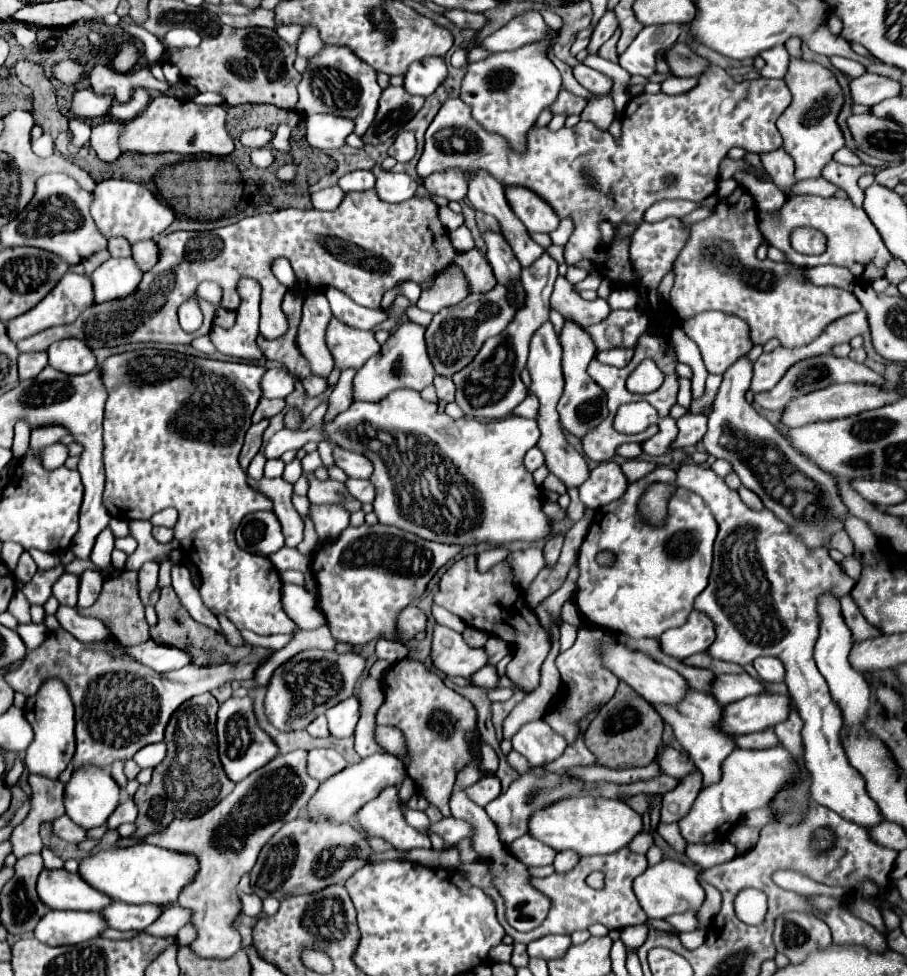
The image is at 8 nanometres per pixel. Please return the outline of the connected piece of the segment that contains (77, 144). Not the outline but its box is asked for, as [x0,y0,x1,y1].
[69,122,91,148]

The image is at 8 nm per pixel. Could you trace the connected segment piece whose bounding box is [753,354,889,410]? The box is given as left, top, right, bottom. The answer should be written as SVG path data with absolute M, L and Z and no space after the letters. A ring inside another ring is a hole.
M825 354L825 356L815 356L815 358L807 358L797 362L795 366L791 366L787 370L787 374L781 378L781 382L777 382L777 386L769 392L761 392L755 396L755 404L767 410L783 410L787 406L789 400L793 400L795 396L803 396L809 394L813 390L825 388L829 384L845 384L845 382L873 382L873 386L889 386L883 376L879 376L877 372L873 372L871 368L867 368L865 364L853 362L849 358L835 358L833 354Z

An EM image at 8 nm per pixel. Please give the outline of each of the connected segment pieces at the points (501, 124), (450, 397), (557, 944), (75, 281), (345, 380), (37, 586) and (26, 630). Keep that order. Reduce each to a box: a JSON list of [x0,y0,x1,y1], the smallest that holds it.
[[461,36,561,150],[433,376,455,402],[527,936,571,960],[7,272,93,342],[323,370,355,422],[21,564,63,604],[17,622,49,650]]

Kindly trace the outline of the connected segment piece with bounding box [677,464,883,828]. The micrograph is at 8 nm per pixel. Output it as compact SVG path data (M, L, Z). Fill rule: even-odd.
M681 464L677 470L677 486L707 500L719 524L709 586L695 598L695 608L707 612L715 622L717 638L707 652L713 658L741 666L753 664L753 660L761 656L777 656L783 660L787 670L785 684L805 722L801 736L805 744L805 766L811 774L811 800L859 826L873 828L881 824L881 812L877 804L873 804L873 798L869 798L865 780L853 770L839 742L839 730L843 726L841 708L833 702L829 686L825 686L825 678L813 660L813 648L819 636L815 598L825 590L831 590L839 598L847 594L855 582L841 572L825 548L809 550L801 538L791 534L767 508L761 512L747 508L739 494L729 490L723 478L709 466Z

